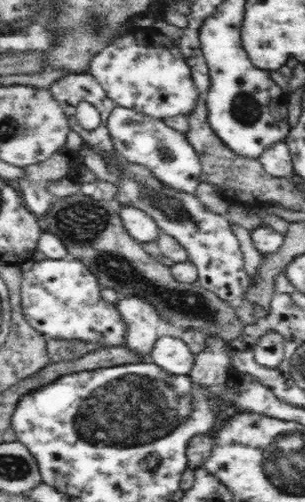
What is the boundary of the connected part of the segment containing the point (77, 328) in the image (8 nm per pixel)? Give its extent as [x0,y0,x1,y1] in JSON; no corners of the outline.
[20,257,129,349]

